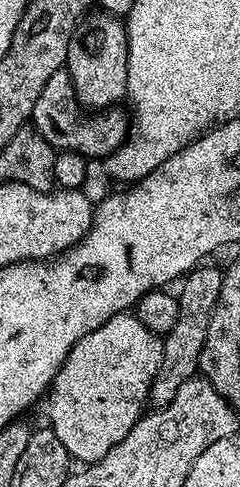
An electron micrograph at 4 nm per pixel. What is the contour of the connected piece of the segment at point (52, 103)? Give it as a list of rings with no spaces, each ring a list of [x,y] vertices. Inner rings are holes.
[[[63,67],[44,83],[44,91],[40,91],[36,99],[30,121],[32,128],[56,151],[81,153],[87,159],[105,159],[115,153],[128,136],[128,113],[123,109],[111,107],[95,112],[90,118],[82,117],[83,110],[78,104],[70,72]]]

